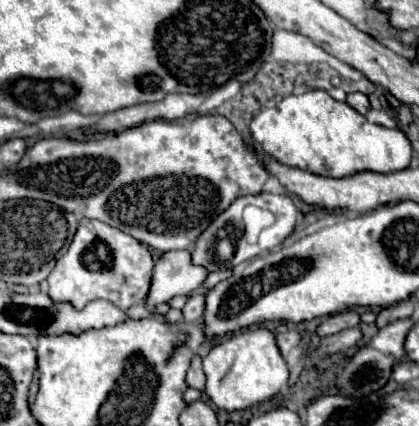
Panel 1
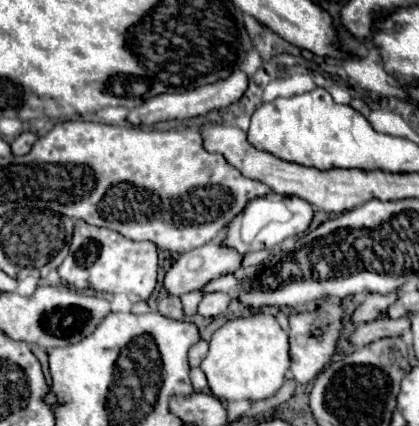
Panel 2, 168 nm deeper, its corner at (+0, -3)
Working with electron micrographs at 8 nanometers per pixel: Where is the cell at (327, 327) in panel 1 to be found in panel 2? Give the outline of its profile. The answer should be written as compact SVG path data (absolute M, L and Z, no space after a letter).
M398 290L384 294L384 296L380 296L376 292L368 294L366 300L354 312L354 324L364 324L364 322L372 322L372 320L380 318L380 314L396 300L396 296L398 296Z

